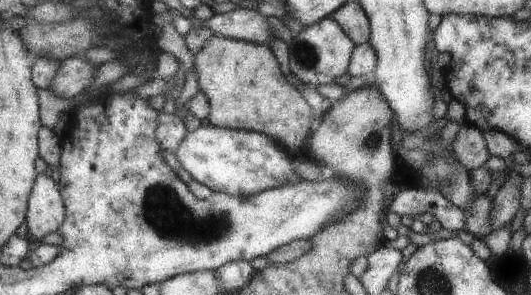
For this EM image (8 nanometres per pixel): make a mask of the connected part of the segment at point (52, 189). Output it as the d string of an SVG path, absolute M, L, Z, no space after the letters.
M43 174L37 175L30 189L24 215L27 236L32 244L55 232L64 220L63 202L56 183Z

